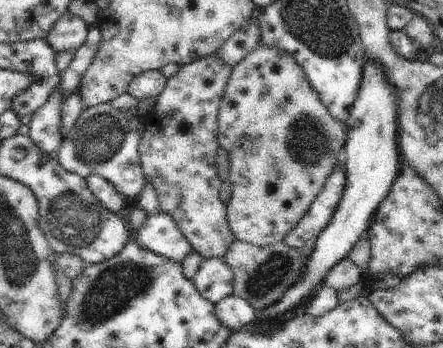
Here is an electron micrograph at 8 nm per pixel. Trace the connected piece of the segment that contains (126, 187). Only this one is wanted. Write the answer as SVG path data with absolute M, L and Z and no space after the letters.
M124 93L113 101L88 107L64 138L55 155L66 172L77 174L83 179L92 175L101 176L125 198L138 198L146 186L140 162L140 141L143 119L137 107L139 100Z

